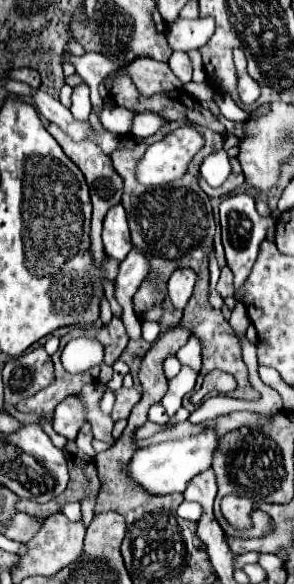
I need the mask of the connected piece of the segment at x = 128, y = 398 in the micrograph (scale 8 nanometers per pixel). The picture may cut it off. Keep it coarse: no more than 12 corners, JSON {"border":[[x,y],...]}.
{"border":[[135,389],[113,391],[113,421],[127,419],[141,399]]}

